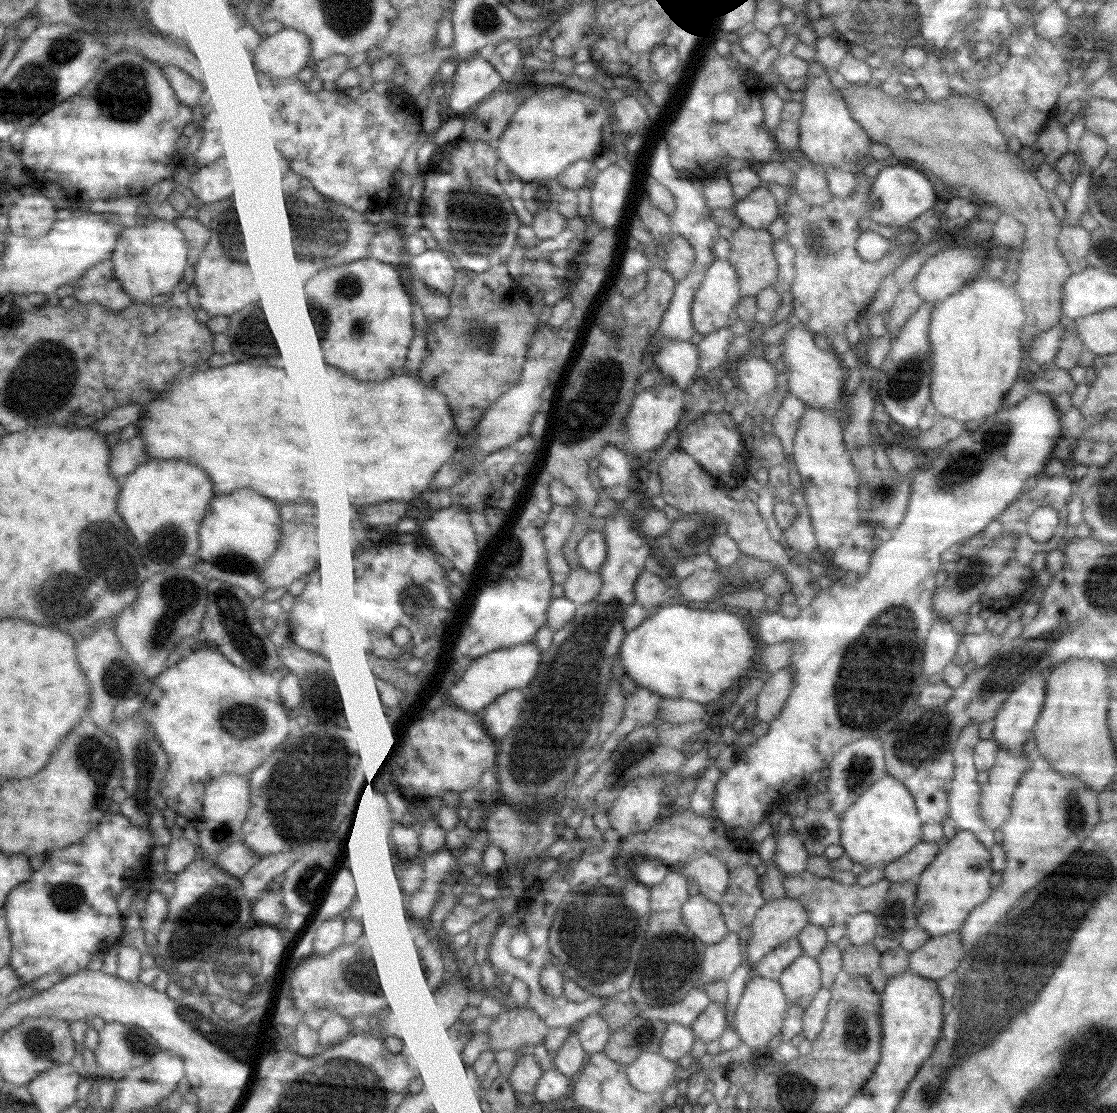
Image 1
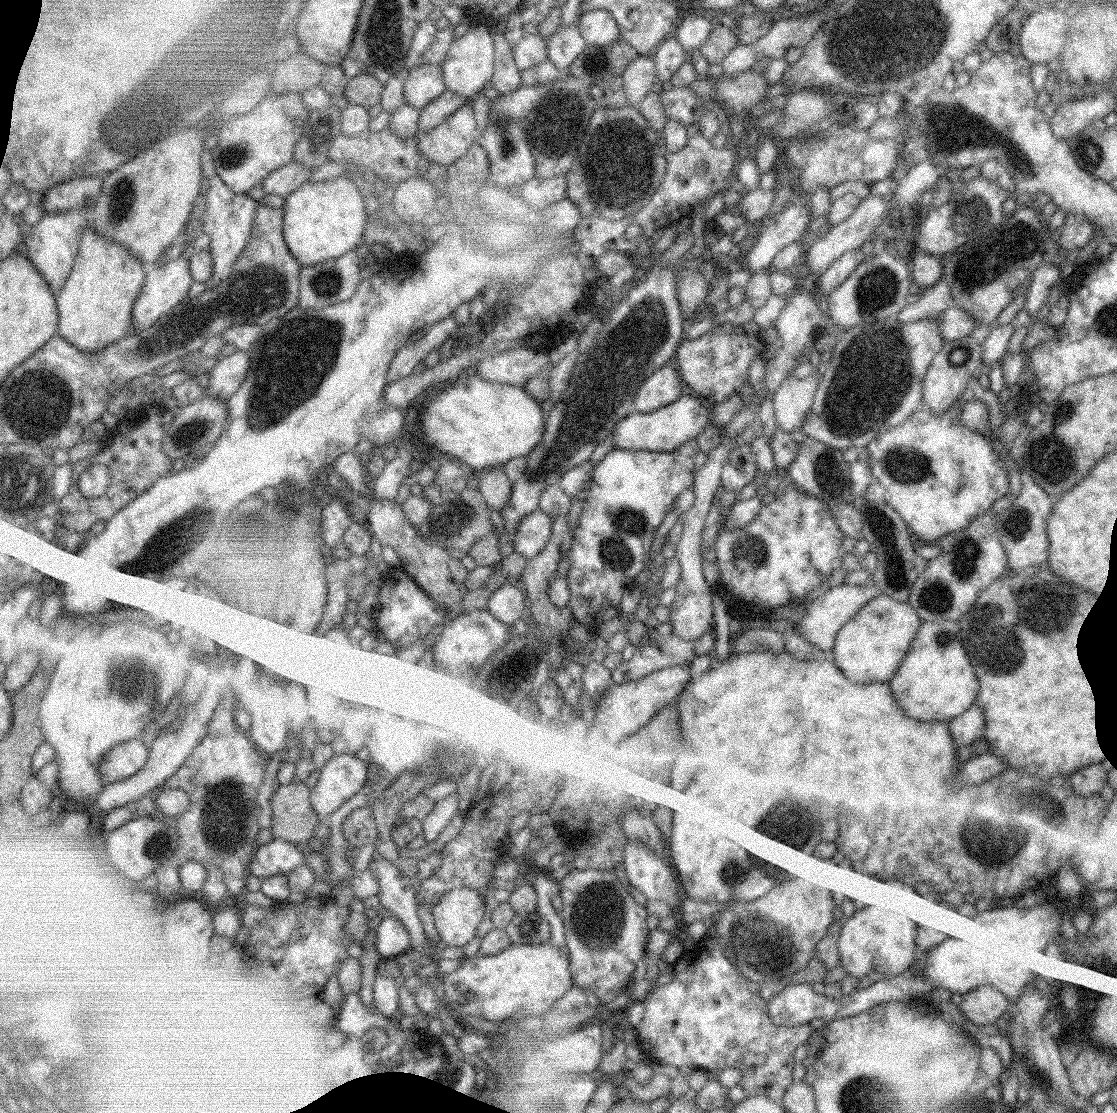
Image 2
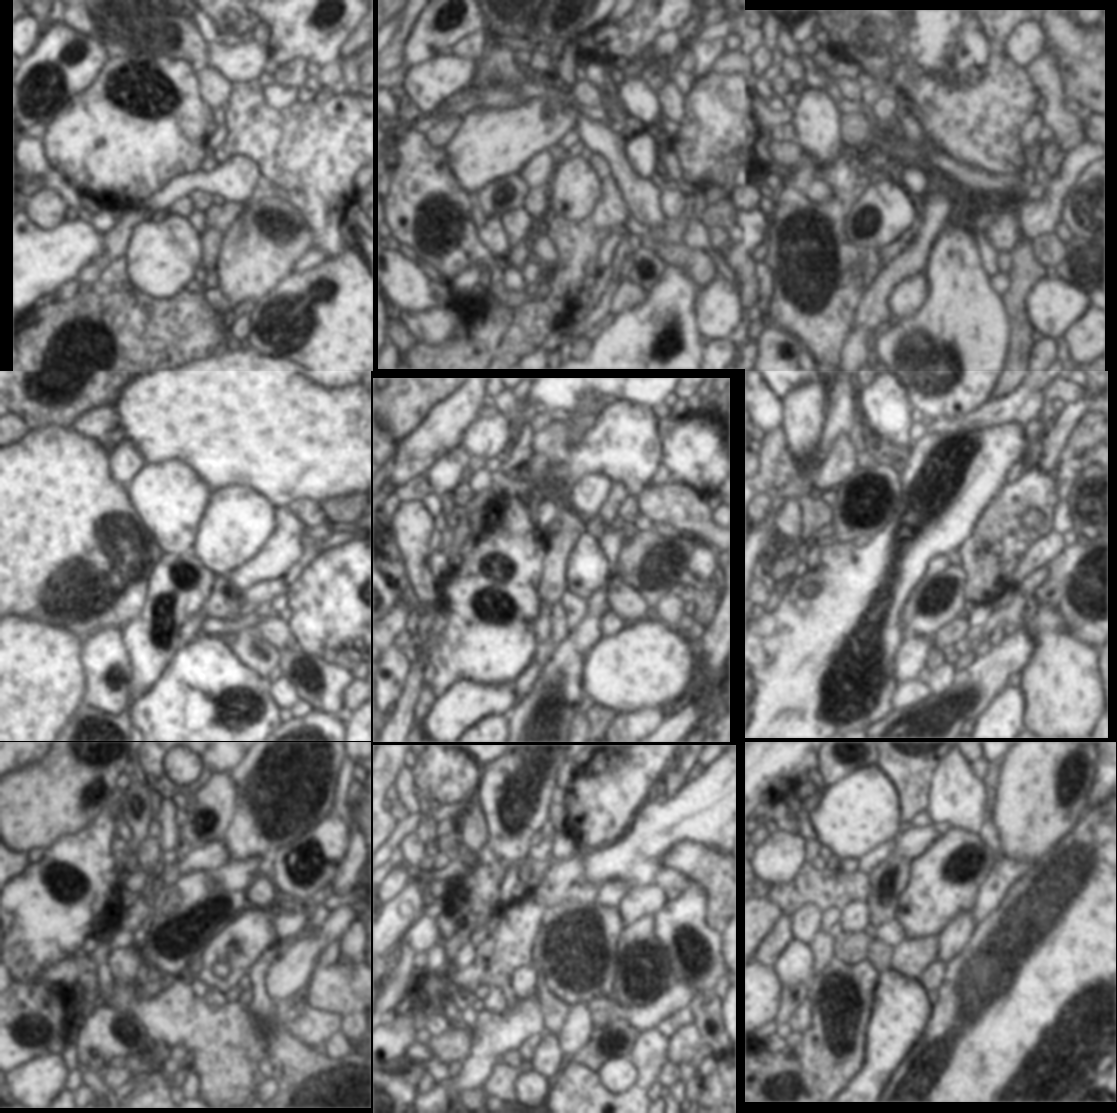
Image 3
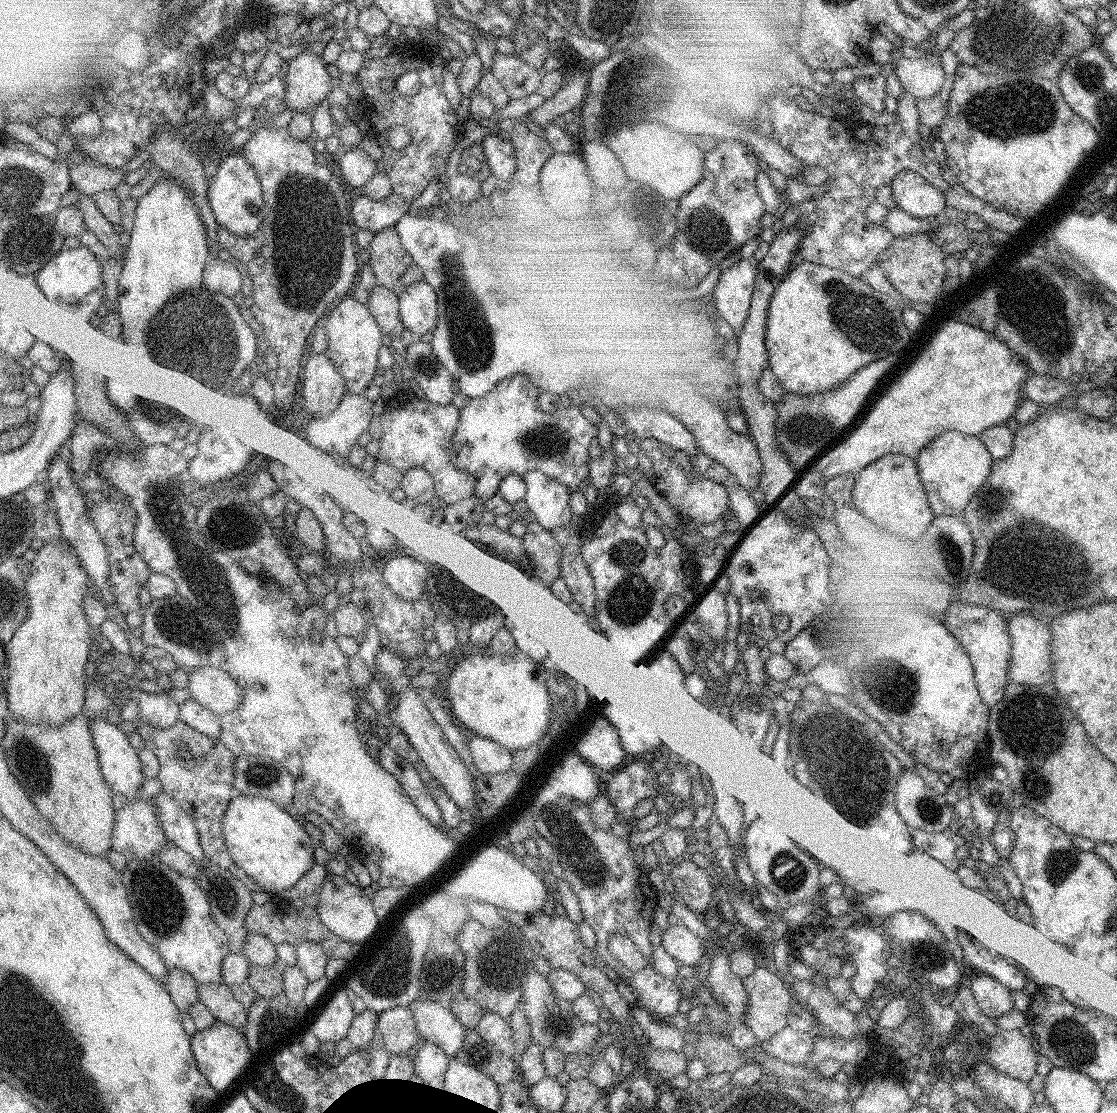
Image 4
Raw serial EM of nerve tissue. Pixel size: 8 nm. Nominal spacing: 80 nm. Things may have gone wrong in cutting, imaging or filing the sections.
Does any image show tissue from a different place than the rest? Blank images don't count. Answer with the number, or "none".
none

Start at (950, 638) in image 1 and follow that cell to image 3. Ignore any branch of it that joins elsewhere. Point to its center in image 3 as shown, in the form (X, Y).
(908, 659)

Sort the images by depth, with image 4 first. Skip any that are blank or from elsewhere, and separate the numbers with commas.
4, 3, 2, 1

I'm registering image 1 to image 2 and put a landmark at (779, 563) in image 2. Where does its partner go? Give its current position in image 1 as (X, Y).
(380, 594)

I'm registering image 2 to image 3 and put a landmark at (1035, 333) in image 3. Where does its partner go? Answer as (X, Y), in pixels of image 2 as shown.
(17, 697)

